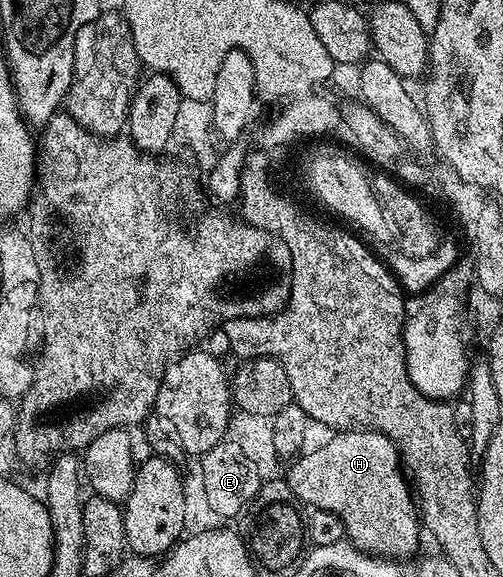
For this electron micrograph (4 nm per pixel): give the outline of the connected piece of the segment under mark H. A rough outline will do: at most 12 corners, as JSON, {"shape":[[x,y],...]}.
{"shape":[[332,434],[286,468],[300,504],[404,561],[421,516],[395,442]]}

